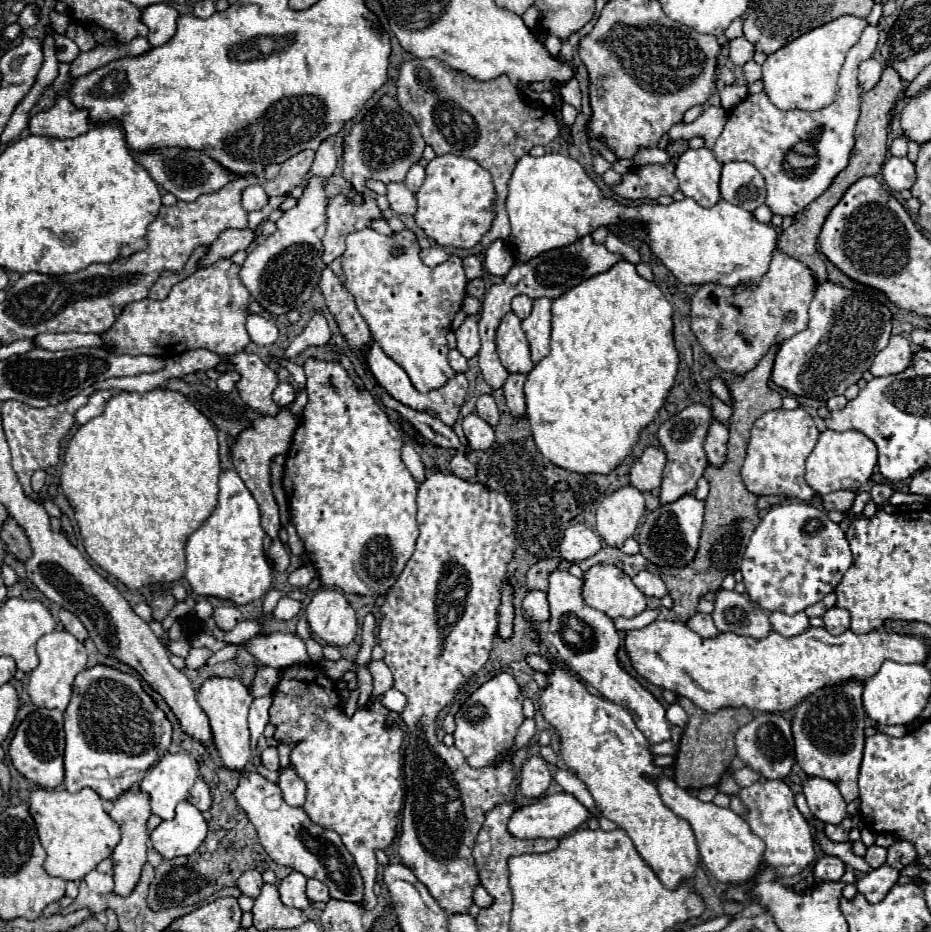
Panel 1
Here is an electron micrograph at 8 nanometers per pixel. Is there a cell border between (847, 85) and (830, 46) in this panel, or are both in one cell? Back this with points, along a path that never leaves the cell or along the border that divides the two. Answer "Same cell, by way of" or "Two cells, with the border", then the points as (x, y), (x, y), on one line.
Two cells, with the border (798, 109), (819, 111), (834, 102), (838, 90), (837, 82), (840, 69), (844, 65), (848, 51), (860, 40), (867, 25)

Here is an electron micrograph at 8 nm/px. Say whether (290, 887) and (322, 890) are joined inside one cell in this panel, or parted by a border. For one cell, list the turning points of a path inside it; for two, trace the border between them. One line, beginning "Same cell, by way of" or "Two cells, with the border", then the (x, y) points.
Two cells, with the border (308, 878), (307, 885), (305, 886), (305, 892), (306, 897), (308, 897), (311, 903)

